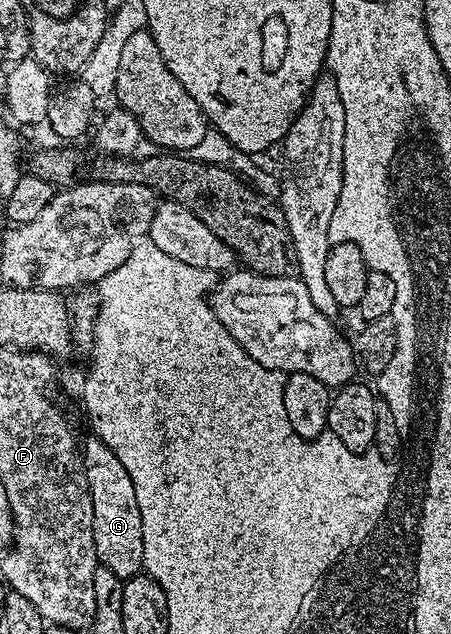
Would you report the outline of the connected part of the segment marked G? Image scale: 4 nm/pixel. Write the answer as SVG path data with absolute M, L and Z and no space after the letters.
M88 435L82 441L82 468L84 470L84 478L88 484L88 494L92 500L92 526L94 527L94 547L97 549L97 559L99 564L105 565L110 571L114 571L114 575L118 575L121 581L128 581L132 577L141 576L144 568L144 552L142 551L142 511L138 507L138 499L134 495L134 483L130 483L130 475L126 475L126 467L122 467L122 462L118 460L118 455L114 455L114 451L110 451L110 447L106 447L106 443L102 443L99 437Z

